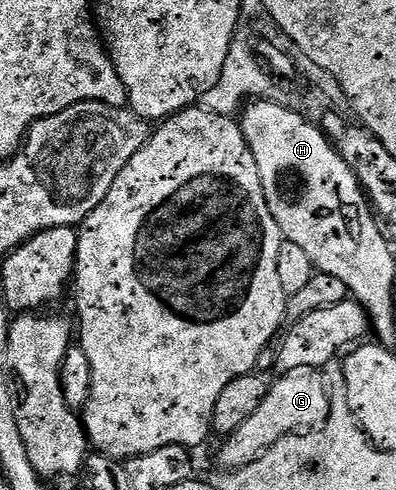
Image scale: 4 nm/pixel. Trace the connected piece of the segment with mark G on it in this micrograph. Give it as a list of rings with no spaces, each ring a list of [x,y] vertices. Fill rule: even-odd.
[[[295,369],[291,373],[283,373],[280,381],[276,385],[272,384],[267,390],[265,399],[237,431],[233,431],[226,438],[227,441],[219,449],[219,461],[224,470],[239,469],[242,465],[248,465],[255,458],[260,457],[266,449],[273,447],[283,437],[298,435],[304,431],[314,431],[320,428],[327,421],[327,416],[331,414],[331,395],[328,382],[323,382],[324,374],[317,369]]]

